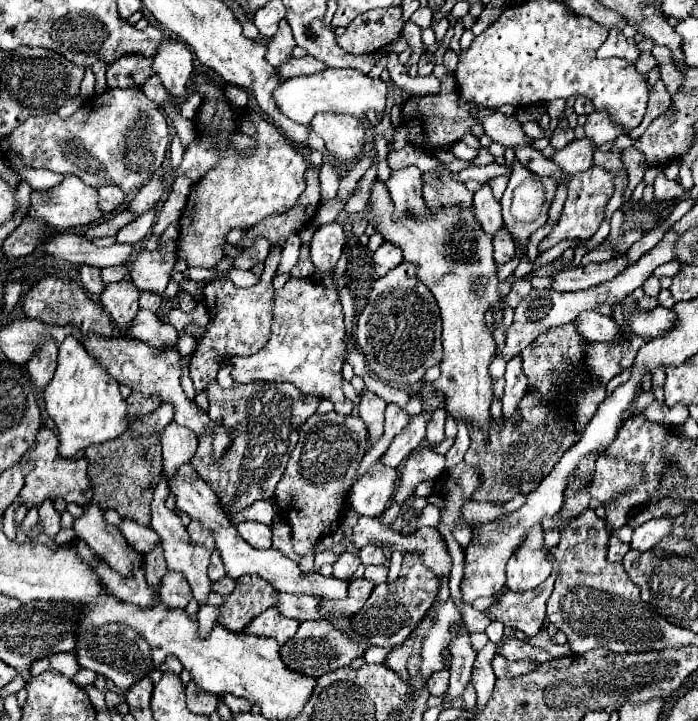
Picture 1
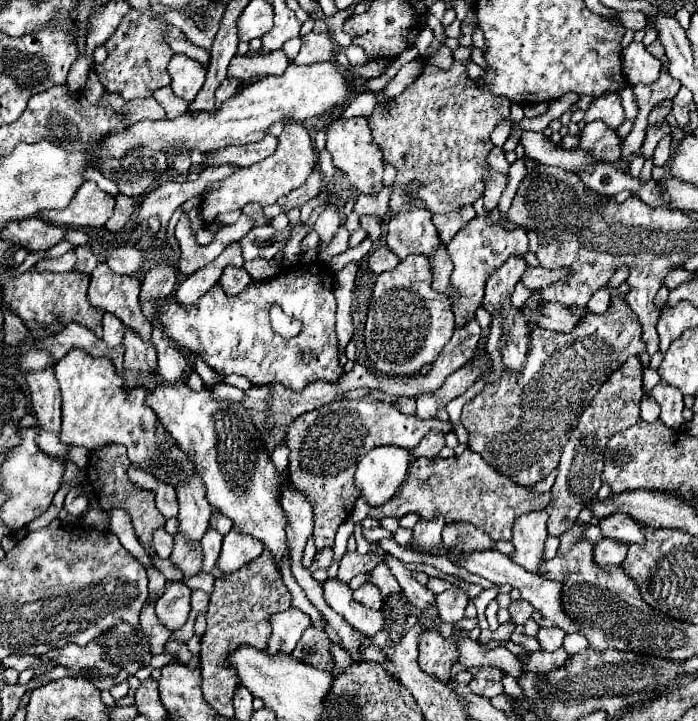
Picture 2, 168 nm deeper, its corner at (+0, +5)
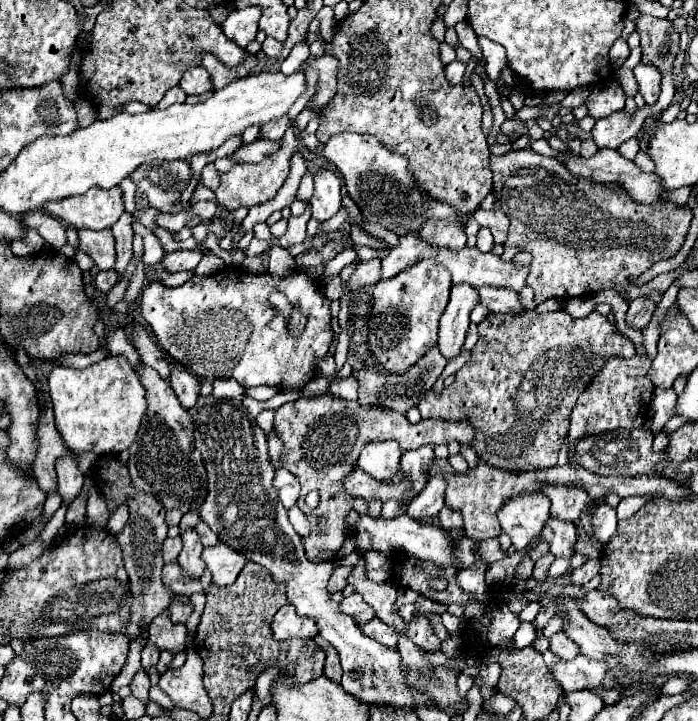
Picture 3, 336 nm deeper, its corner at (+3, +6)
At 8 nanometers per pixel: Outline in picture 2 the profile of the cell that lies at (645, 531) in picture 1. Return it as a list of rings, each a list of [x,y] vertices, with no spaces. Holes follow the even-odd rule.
[[[617,512],[617,514],[611,514],[611,516],[603,518],[599,528],[601,528],[603,538],[611,538],[611,540],[625,542],[625,544],[643,542],[641,526],[631,516],[623,514],[623,512]]]

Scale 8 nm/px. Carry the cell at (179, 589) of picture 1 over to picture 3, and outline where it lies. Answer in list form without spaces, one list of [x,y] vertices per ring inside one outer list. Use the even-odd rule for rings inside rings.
[[[164,609],[148,627],[150,641],[158,645],[158,649],[170,649],[174,653],[184,651],[186,645],[186,625],[174,623],[170,619],[170,609]]]

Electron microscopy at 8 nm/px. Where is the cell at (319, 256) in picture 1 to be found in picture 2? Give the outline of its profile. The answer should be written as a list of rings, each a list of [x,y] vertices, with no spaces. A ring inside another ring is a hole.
[[[331,202],[331,204],[325,206],[325,210],[321,212],[321,216],[317,218],[317,222],[315,222],[315,226],[313,226],[313,230],[319,232],[319,236],[321,236],[321,246],[327,244],[327,242],[333,238],[333,234],[337,232],[339,226],[341,226],[339,208],[337,208],[337,204]]]

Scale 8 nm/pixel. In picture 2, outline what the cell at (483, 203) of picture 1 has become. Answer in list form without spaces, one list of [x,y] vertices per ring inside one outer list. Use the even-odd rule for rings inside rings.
[[[485,212],[483,216],[477,216],[469,222],[465,232],[459,232],[453,242],[447,244],[447,252],[455,264],[453,274],[451,274],[451,288],[455,290],[453,296],[453,312],[455,312],[455,328],[465,326],[471,316],[475,314],[475,310],[481,306],[483,296],[485,296],[485,282],[487,278],[511,256],[511,254],[527,254],[527,246],[529,240],[527,236],[511,236],[507,230],[503,230],[501,226],[489,226],[487,224],[487,216],[489,212]]]

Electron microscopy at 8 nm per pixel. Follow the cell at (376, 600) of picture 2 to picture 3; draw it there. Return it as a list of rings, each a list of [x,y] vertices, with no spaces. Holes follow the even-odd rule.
[[[352,593],[352,595],[348,595],[340,605],[342,605],[344,613],[352,615],[358,623],[370,621],[370,619],[374,617],[374,609],[372,609],[364,599],[362,599],[360,593]]]

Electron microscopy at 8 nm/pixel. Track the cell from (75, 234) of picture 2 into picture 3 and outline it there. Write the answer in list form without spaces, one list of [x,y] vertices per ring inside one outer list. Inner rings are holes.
[[[28,213],[28,217],[24,217],[24,225],[36,229],[44,237],[44,241],[50,243],[54,249],[66,245],[66,227],[48,213]]]

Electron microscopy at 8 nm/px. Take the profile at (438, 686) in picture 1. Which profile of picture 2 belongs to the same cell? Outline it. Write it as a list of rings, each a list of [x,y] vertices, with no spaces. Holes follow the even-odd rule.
[[[423,630],[419,634],[419,666],[429,676],[447,682],[447,678],[451,678],[451,666],[457,658],[457,642],[443,638],[437,630]]]

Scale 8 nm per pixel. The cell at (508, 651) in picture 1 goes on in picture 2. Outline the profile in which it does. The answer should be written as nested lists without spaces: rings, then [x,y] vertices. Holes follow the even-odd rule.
[[[559,648],[555,652],[545,652],[545,650],[539,650],[539,652],[529,652],[525,656],[521,656],[521,664],[523,664],[523,670],[527,672],[551,672],[551,670],[557,670],[559,666],[563,666],[567,662],[567,658],[571,658],[565,648]]]

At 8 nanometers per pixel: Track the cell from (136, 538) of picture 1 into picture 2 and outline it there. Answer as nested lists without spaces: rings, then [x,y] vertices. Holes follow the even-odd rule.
[[[163,528],[153,534],[153,548],[159,558],[169,558],[173,552],[173,536],[169,536]]]

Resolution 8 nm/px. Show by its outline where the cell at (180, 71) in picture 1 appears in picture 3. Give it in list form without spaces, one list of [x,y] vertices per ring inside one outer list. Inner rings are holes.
[[[192,67],[182,75],[178,87],[184,89],[186,95],[200,95],[212,89],[212,81],[210,81],[208,71],[204,71],[202,67]]]

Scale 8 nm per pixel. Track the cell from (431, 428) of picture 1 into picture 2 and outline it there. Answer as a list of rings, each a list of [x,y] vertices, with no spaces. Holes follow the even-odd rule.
[[[429,432],[429,434],[419,442],[419,446],[415,446],[415,448],[411,450],[411,454],[413,454],[415,458],[421,458],[421,456],[431,458],[431,456],[437,456],[443,446],[445,446],[445,436],[443,436],[443,434],[437,434],[437,432]]]

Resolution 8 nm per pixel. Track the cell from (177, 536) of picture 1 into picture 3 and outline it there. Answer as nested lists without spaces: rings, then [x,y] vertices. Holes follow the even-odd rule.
[[[108,355],[100,363],[86,369],[54,365],[48,377],[48,393],[54,405],[56,429],[66,447],[74,453],[92,451],[118,453],[128,451],[140,429],[140,419],[146,411],[144,387],[126,357]]]

